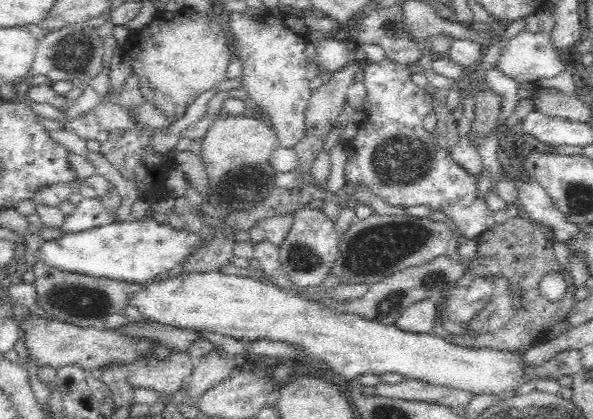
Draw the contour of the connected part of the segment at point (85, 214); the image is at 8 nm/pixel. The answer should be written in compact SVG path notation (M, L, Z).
M84 198L76 209L64 219L62 234L88 230L114 221L114 213L108 211L100 198Z

